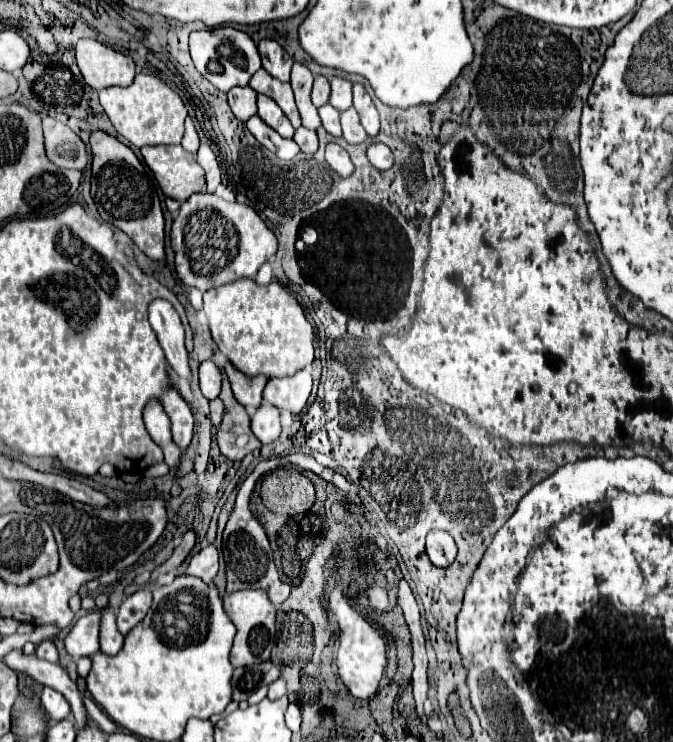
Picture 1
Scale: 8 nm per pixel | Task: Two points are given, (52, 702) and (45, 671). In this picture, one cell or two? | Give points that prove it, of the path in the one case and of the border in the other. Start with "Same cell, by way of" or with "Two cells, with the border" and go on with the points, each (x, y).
Two cells, with the border (45, 687), (49, 687), (50, 689), (56, 690), (58, 693), (61, 693), (66, 698), (66, 701), (69, 703), (71, 709), (71, 718)

